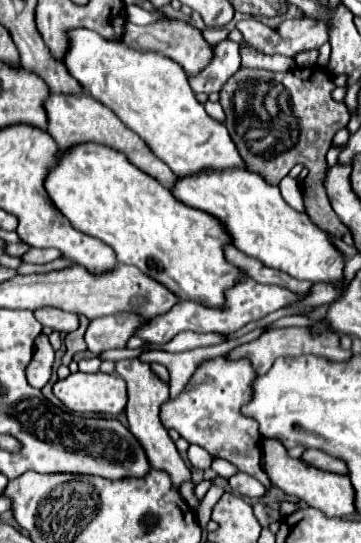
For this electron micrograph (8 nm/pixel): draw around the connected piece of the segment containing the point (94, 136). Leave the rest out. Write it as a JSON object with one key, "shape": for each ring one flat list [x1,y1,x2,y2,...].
{"shape":[[52,94,52,98,46,102,46,112,50,116,48,134,56,140,60,152,66,152,66,150,70,150,78,144,86,144,86,142,104,144,104,146,124,152,132,164,136,164,140,170,144,170,146,174,156,178,162,186,174,188,174,184,178,182,178,176,170,168,166,168,166,164,162,160,158,160,158,156,154,156,154,152,148,148,148,144,136,132,132,132,110,108,106,108,102,102,94,100,92,96,88,96,88,94,78,94,78,96]]}

